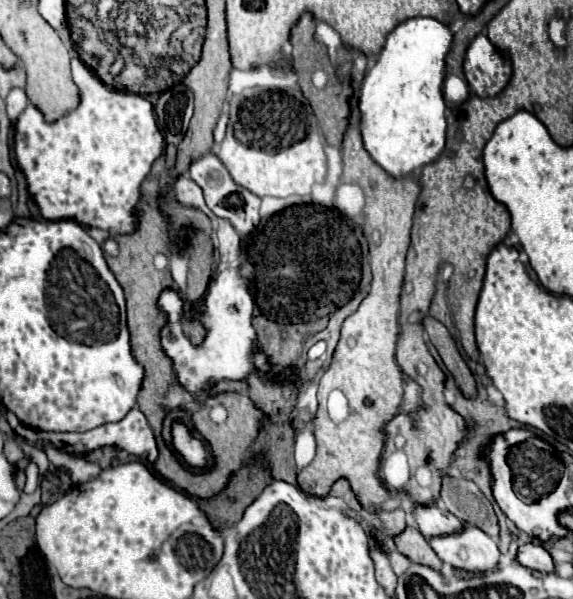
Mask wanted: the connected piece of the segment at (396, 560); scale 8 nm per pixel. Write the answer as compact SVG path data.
M392 550L392 552L390 552L390 564L392 564L394 574L396 574L396 576L400 576L400 574L404 574L404 572L408 570L410 560L408 560L404 554L400 554L400 552Z

